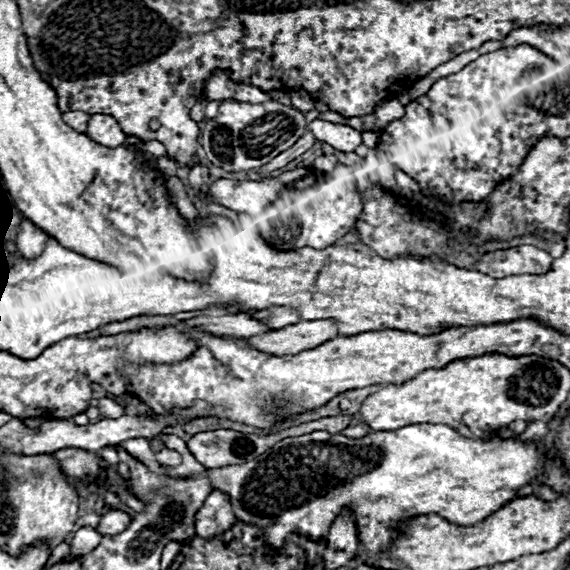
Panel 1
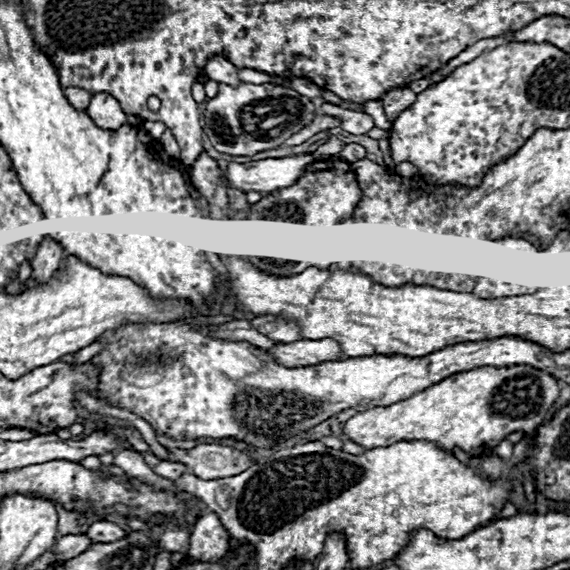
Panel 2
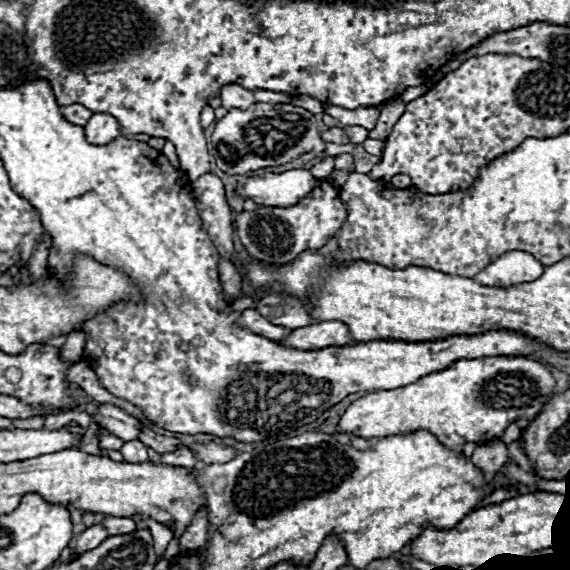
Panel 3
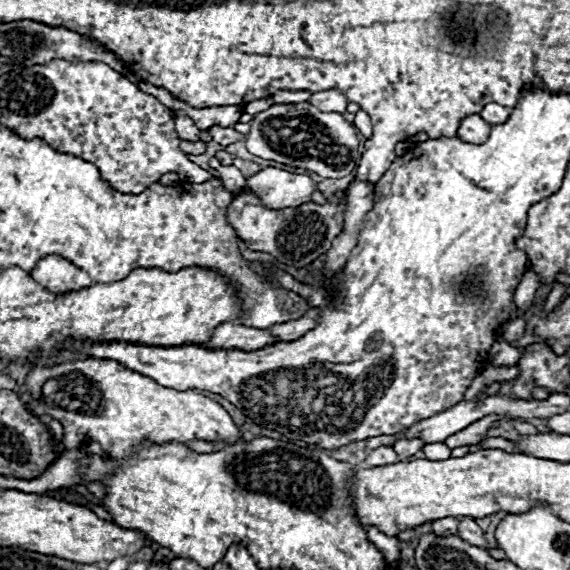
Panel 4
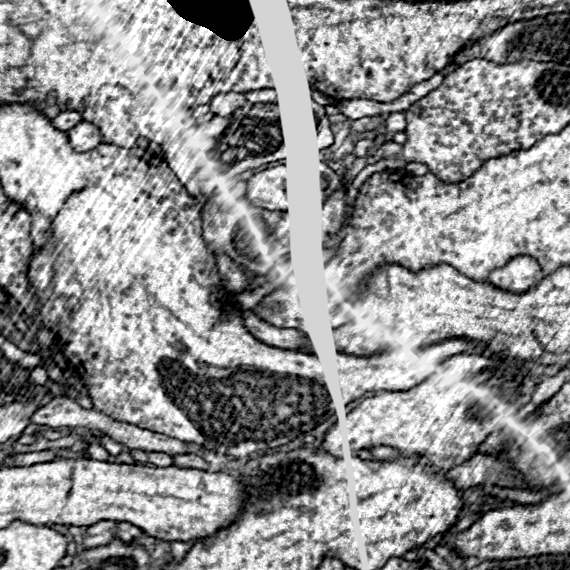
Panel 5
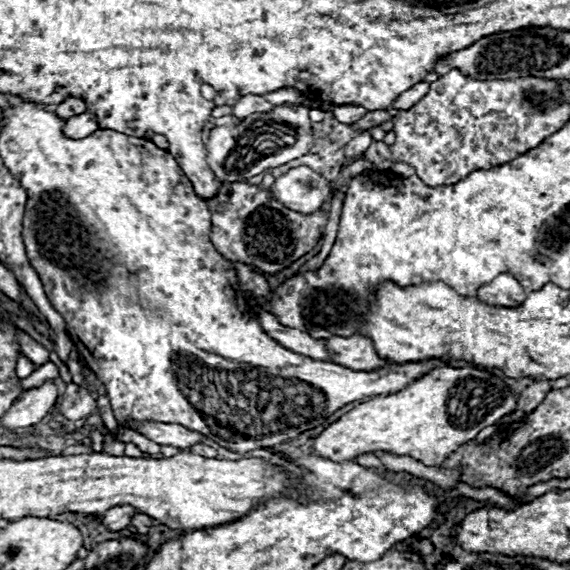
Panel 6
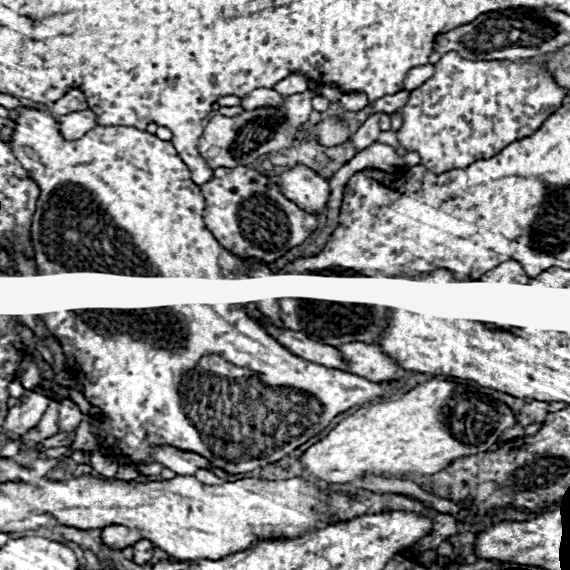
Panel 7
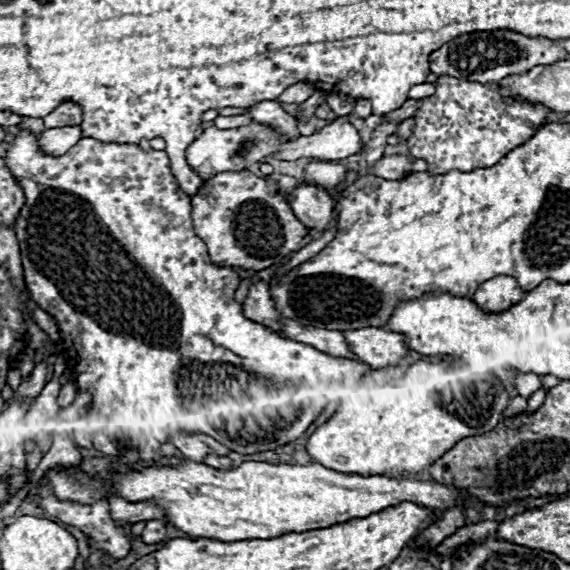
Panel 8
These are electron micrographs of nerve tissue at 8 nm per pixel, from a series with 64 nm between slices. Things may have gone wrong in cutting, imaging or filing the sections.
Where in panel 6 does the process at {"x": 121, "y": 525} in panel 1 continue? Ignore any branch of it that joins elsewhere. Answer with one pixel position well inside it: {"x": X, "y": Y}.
{"x": 144, "y": 523}

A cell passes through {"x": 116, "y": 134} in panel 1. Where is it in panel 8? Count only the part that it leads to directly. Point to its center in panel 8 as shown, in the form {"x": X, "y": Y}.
{"x": 54, "y": 142}

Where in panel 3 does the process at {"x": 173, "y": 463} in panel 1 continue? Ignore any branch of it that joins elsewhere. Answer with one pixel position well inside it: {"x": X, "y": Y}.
{"x": 185, "y": 458}

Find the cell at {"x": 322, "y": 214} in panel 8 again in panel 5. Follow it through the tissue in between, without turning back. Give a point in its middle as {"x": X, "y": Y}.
{"x": 281, "y": 189}

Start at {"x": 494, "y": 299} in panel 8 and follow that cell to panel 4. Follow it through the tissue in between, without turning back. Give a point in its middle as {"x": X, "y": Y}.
{"x": 55, "y": 274}

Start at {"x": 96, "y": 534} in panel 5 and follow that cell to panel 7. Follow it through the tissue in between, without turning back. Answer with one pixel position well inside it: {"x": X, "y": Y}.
{"x": 115, "y": 537}

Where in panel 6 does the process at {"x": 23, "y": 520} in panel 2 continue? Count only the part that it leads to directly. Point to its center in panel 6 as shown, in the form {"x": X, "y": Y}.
{"x": 34, "y": 549}

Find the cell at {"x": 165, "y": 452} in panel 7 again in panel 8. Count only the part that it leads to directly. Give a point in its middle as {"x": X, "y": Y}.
{"x": 195, "y": 447}

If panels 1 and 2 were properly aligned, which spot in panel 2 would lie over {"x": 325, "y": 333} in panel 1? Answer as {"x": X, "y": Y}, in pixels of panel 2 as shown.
{"x": 317, "y": 352}

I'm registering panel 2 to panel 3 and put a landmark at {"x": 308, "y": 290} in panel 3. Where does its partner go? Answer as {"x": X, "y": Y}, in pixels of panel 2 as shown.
{"x": 310, "y": 308}

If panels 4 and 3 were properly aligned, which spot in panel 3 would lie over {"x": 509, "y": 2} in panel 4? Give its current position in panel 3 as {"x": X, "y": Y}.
{"x": 60, "y": 2}

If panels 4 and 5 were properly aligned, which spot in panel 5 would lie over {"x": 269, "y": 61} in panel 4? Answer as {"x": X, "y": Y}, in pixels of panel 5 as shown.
{"x": 310, "y": 54}

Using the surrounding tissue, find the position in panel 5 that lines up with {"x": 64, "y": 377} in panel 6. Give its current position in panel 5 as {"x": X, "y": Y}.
{"x": 48, "y": 385}

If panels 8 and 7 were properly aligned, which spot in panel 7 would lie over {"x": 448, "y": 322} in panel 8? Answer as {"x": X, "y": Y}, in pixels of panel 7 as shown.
{"x": 454, "y": 345}

